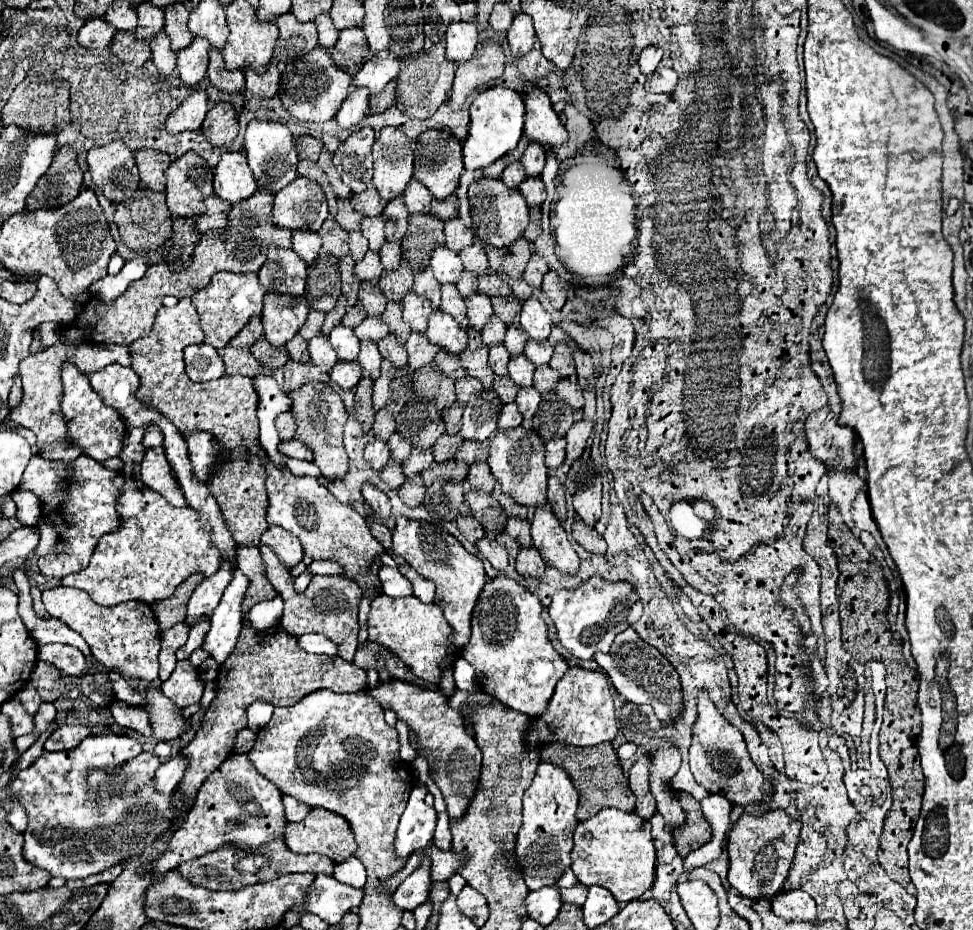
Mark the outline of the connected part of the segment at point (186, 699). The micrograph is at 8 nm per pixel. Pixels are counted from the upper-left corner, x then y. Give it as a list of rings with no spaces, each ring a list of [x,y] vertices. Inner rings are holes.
[[[189,660],[177,662],[169,680],[161,684],[161,692],[173,700],[179,708],[197,704],[203,696],[203,684],[197,680],[197,670],[189,664]]]

